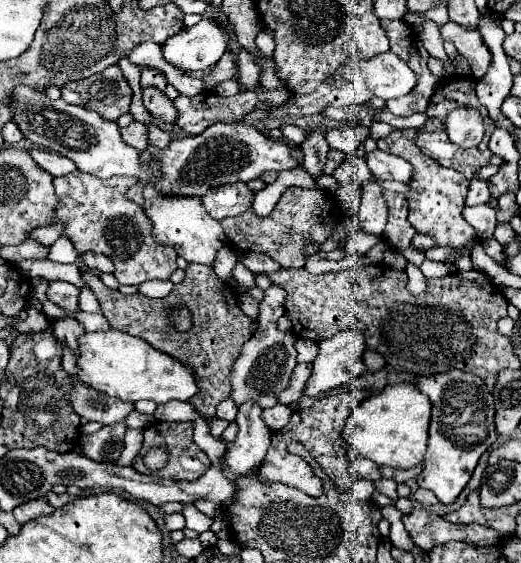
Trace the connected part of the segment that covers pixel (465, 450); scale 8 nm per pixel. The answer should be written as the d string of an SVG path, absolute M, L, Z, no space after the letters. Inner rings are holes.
M463 370L417 376L415 384L423 394L431 398L433 404L429 448L417 484L433 490L443 504L451 504L469 482L481 454L487 452L491 444L497 440L495 422L493 422L495 414L493 394L479 376Z

